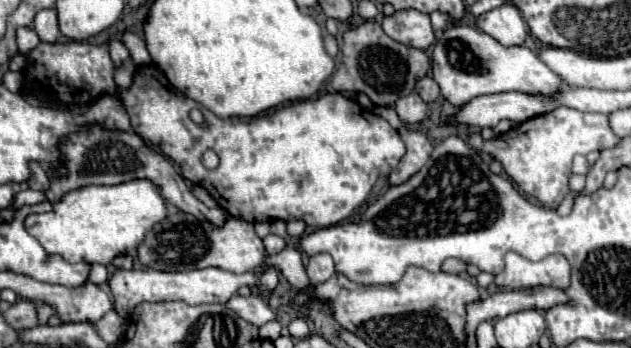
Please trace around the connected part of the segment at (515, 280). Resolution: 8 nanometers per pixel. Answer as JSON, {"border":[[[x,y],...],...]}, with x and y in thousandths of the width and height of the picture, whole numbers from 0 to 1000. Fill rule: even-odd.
{"border":[[[805,724],[802,770],[786,793],[783,816],[802,833],[827,833],[846,822],[878,822],[897,833],[903,822],[903,759],[887,730],[843,753],[818,724]]]}

